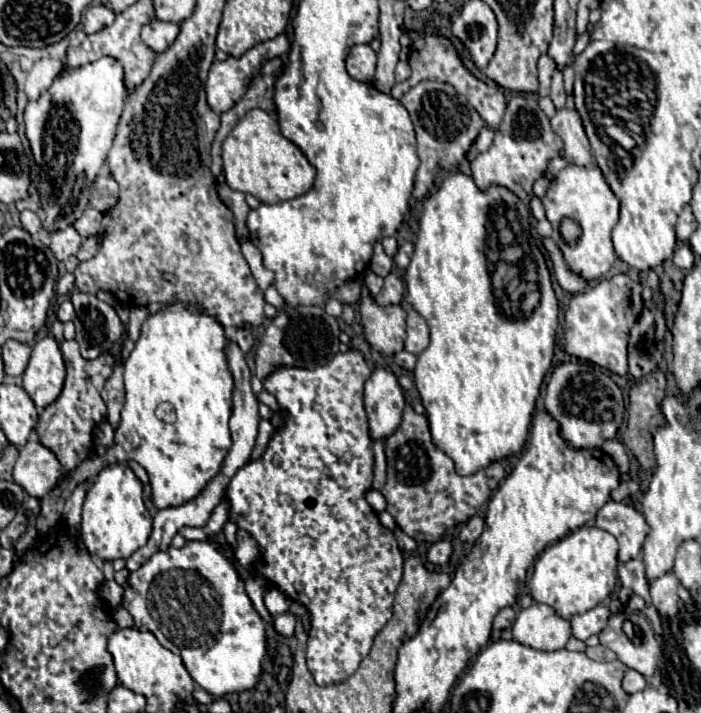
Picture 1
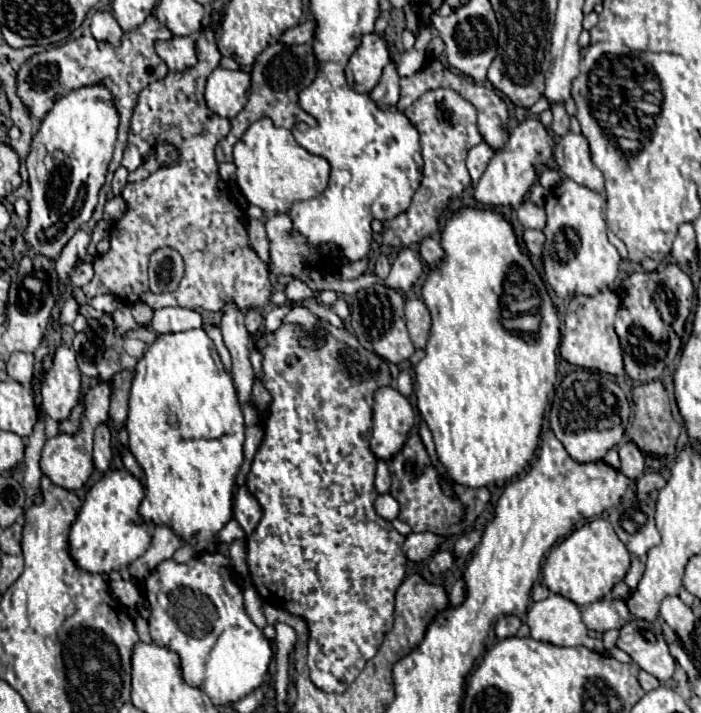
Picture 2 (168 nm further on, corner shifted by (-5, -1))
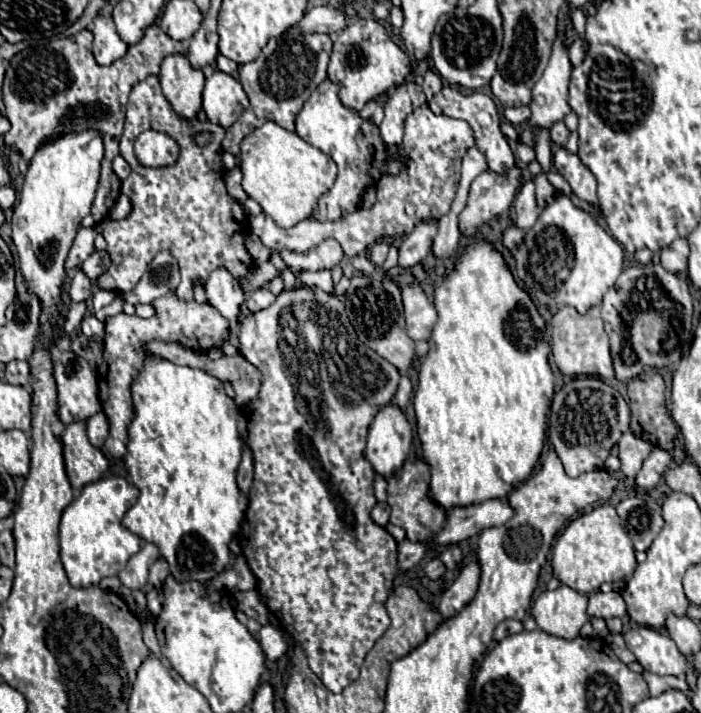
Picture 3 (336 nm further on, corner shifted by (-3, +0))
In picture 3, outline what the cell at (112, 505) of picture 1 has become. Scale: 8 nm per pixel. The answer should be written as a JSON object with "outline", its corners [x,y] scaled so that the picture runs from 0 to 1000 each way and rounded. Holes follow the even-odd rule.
{"outline":[[[151,669],[120,680],[111,700],[106,700],[88,719],[86,731],[86,781],[103,823],[134,820],[134,804],[163,809],[180,795],[180,787],[200,770],[200,756],[174,739],[177,719],[194,705],[197,686],[174,669]]]}

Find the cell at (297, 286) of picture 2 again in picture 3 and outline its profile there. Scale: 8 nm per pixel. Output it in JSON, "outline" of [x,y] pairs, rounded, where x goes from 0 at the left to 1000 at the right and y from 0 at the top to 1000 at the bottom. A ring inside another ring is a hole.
{"outline":[[[459,379],[454,380],[454,383],[431,383],[425,391],[422,391],[425,397],[425,403],[431,403],[431,400],[451,400],[451,403],[456,403],[456,405],[462,405],[462,408],[468,408],[468,411],[474,411],[476,408],[476,397],[474,397],[474,386],[471,379]]]}

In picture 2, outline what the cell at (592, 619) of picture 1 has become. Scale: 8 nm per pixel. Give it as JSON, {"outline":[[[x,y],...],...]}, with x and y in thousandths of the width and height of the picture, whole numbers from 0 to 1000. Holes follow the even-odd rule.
{"outline":[[[853,842],[830,853],[830,870],[839,884],[864,886],[887,881],[899,870],[899,858],[887,842]]]}

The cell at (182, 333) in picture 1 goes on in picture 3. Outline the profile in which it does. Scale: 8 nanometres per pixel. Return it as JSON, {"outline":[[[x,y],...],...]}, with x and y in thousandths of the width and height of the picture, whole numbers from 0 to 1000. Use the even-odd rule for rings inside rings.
{"outline":[[[225,498],[208,504],[205,518],[188,540],[188,562],[191,588],[183,599],[185,619],[177,649],[200,694],[177,722],[174,736],[225,767],[228,781],[240,790],[243,806],[254,818],[297,818],[328,790],[325,764],[342,742],[354,711],[354,700],[348,700],[337,677],[345,630],[345,613],[337,602],[340,568],[320,551],[320,540],[302,526],[294,526],[294,520],[257,515]]]}

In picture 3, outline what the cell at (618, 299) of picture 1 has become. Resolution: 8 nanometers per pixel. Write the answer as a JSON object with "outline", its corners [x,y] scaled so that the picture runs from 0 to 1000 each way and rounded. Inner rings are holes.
{"outline":[[[802,431],[787,445],[787,501],[796,518],[810,526],[847,526],[856,532],[876,532],[870,484],[859,459],[856,431],[845,431],[836,442],[819,436],[819,431]]]}

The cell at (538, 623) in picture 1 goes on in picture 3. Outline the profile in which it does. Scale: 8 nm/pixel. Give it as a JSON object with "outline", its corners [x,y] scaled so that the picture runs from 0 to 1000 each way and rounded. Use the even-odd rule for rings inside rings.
{"outline":[[[799,820],[790,829],[776,829],[759,851],[759,863],[767,879],[779,888],[819,896],[827,888],[827,879],[839,871],[839,837],[807,820]]]}

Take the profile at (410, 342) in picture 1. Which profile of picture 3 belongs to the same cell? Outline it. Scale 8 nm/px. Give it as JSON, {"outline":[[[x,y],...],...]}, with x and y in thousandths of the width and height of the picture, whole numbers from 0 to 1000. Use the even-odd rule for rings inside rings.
{"outline":[[[593,397],[579,400],[573,405],[573,422],[576,422],[576,442],[579,442],[582,470],[591,478],[611,475],[613,467],[616,467],[616,459],[625,447],[619,425],[608,417],[605,405]]]}

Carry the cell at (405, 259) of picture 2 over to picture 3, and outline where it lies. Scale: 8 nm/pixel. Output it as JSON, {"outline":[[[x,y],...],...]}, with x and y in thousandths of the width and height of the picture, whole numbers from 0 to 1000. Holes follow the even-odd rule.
{"outline":[[[619,307],[593,310],[588,327],[582,327],[571,344],[571,366],[568,369],[573,374],[588,374],[588,372],[599,369],[602,363],[608,363],[622,324],[625,324],[625,318],[622,318]]]}

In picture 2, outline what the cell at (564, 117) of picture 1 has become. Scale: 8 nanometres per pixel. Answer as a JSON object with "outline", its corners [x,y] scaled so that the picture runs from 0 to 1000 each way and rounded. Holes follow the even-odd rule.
{"outline":[[[813,182],[799,194],[799,208],[805,216],[805,224],[793,224],[799,238],[825,258],[833,258],[850,269],[862,269],[862,250],[845,227],[839,196]]]}

